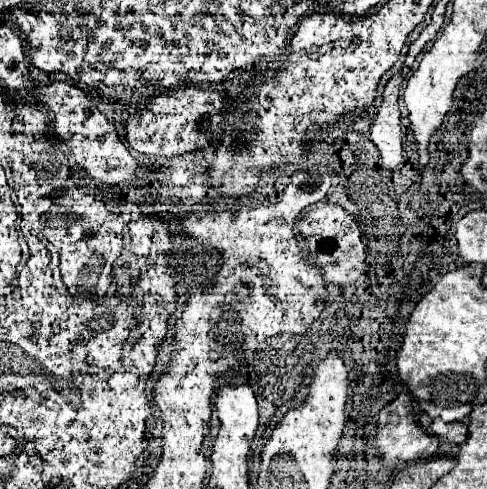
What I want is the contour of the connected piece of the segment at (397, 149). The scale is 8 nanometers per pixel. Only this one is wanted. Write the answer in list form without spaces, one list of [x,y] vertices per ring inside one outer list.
[[[405,67],[385,84],[383,88],[383,102],[381,102],[381,108],[379,108],[379,114],[377,118],[373,120],[371,124],[371,140],[373,144],[377,146],[381,158],[383,158],[383,168],[385,170],[395,170],[397,164],[403,160],[401,152],[401,140],[404,137],[401,136],[401,128],[399,128],[399,106],[397,106],[397,98],[399,98],[401,88],[401,80],[407,84],[408,79],[411,77],[414,71],[412,68]]]

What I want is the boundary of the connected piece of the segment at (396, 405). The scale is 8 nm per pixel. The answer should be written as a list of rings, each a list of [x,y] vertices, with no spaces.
[[[399,394],[393,402],[389,402],[379,414],[377,414],[377,436],[375,446],[379,448],[379,462],[387,468],[399,468],[407,462],[419,462],[427,460],[431,454],[437,452],[437,438],[427,434],[413,418],[411,424],[411,406],[409,406],[409,394]]]

